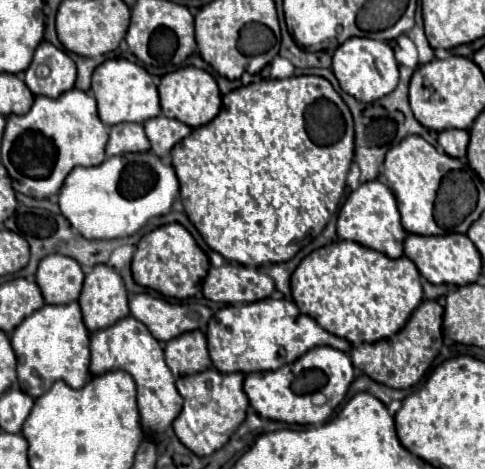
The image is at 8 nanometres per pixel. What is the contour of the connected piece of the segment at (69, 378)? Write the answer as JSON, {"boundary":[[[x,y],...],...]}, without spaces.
{"boundary":[[[78,302],[64,306],[44,304],[12,332],[10,342],[18,358],[18,384],[32,398],[46,394],[58,380],[66,382],[70,388],[82,388],[90,378],[90,332],[82,322]]]}

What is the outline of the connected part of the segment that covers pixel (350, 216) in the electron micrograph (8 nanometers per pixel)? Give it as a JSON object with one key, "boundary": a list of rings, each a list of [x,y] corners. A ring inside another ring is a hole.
{"boundary":[[[380,180],[360,184],[344,202],[338,214],[338,240],[352,240],[366,248],[378,250],[388,258],[400,258],[404,254],[406,232],[400,224],[400,212],[396,208],[396,198],[390,188]]]}

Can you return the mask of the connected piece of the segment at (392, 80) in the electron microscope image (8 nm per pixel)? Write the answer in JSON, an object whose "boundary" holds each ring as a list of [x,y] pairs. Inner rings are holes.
{"boundary":[[[348,38],[338,46],[332,56],[332,72],[338,78],[340,88],[362,104],[376,102],[398,86],[398,62],[394,58],[394,50],[386,42],[372,38]]]}

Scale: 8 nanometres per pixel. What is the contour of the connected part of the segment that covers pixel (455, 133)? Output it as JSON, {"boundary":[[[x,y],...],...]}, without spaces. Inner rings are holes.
{"boundary":[[[444,130],[438,134],[438,144],[452,158],[464,158],[468,148],[468,130]]]}

